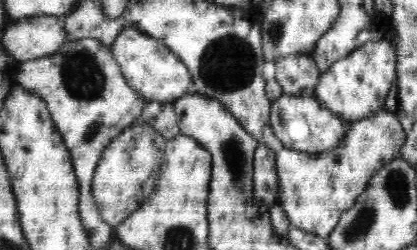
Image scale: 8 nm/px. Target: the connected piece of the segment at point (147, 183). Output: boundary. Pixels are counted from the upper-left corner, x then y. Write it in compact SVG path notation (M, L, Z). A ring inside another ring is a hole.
M137 124L126 128L108 144L97 163L93 179L92 193L102 219L115 227L155 190L158 168L164 163L167 139L153 127Z

